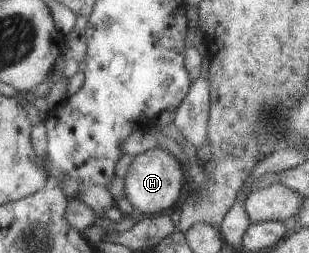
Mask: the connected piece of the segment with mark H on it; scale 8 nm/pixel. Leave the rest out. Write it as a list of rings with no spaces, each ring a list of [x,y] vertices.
[[[159,147],[135,155],[123,179],[124,195],[128,203],[143,217],[168,212],[172,205],[179,203],[187,190],[182,165],[168,150]]]

